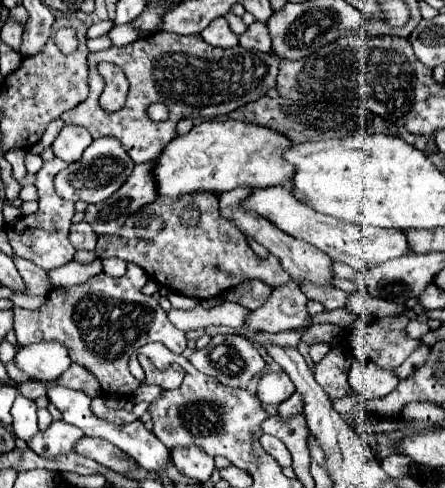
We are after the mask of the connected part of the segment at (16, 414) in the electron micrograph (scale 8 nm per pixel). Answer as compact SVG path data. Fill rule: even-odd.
M17 395L13 409L11 409L11 415L13 415L13 429L21 439L27 441L29 437L33 437L33 433L39 431L35 401L31 401L23 395Z

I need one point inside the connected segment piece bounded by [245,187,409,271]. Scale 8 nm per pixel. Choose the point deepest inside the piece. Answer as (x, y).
(362, 247)

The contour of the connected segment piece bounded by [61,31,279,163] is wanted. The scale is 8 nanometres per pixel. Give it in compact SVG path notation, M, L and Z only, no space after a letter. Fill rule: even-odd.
M159 31L149 37L141 37L125 47L111 47L105 51L91 53L91 93L77 107L65 111L61 117L65 123L85 127L93 139L115 137L125 147L127 155L135 163L155 161L171 139L177 137L177 123L181 119L201 119L201 117L219 117L227 115L233 109L257 101L275 87L275 77L279 69L279 57L273 53L249 51L233 53L227 49L215 49L207 45L199 35L171 35L165 37L165 31ZM109 61L119 65L131 87L127 95L127 105L115 113L101 109L97 101L103 88L101 76L97 73L97 63ZM151 103L163 103L169 109L167 121L151 121L147 117L147 107Z

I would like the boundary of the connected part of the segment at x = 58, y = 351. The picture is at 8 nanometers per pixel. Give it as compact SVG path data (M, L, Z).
M39 341L33 345L21 347L19 353L15 355L15 363L31 377L39 381L51 381L51 379L59 379L67 371L67 367L71 365L71 359L63 343Z

